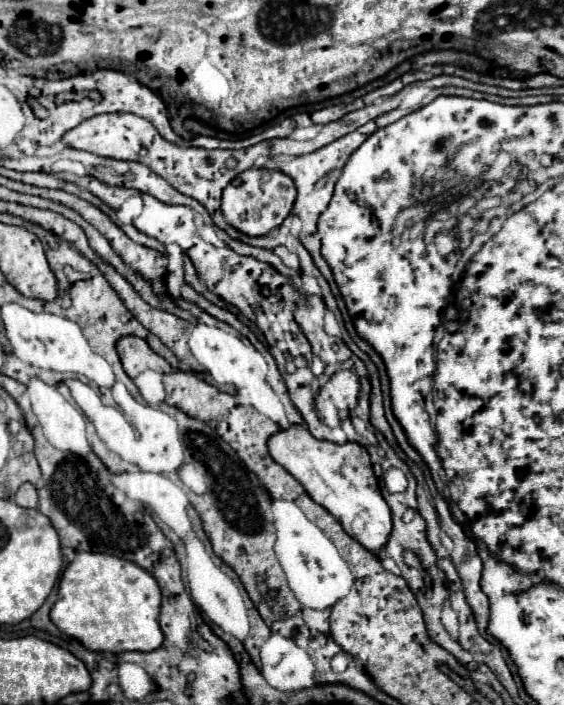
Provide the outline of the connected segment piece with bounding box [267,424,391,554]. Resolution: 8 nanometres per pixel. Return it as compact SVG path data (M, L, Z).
M291 424L289 428L279 428L275 434L271 434L267 448L271 458L305 488L313 502L333 514L351 538L373 554L385 546L391 534L391 512L381 496L369 452L363 446L355 442L335 444L319 440L311 436L305 424Z

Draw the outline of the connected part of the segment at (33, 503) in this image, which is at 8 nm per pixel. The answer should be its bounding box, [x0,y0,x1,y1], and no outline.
[15,484,37,508]

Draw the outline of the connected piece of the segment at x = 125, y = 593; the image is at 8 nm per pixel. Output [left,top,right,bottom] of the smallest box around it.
[51,552,163,654]

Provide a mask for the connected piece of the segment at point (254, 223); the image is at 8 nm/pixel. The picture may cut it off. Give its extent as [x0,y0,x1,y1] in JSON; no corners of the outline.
[221,168,296,236]

